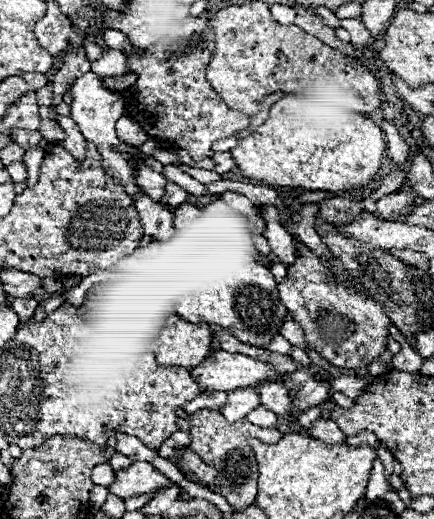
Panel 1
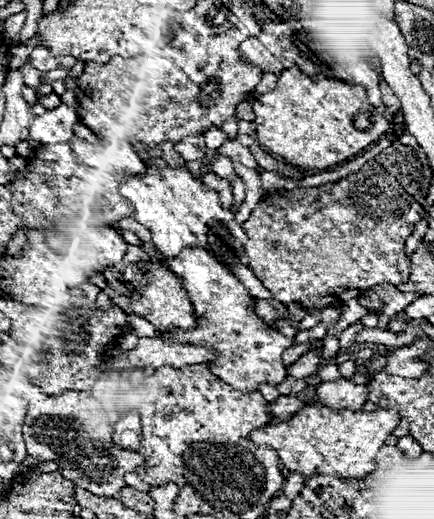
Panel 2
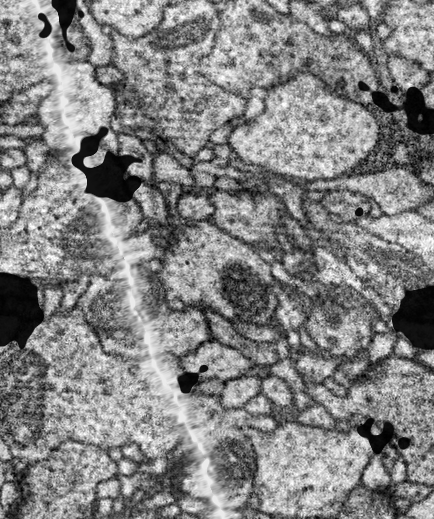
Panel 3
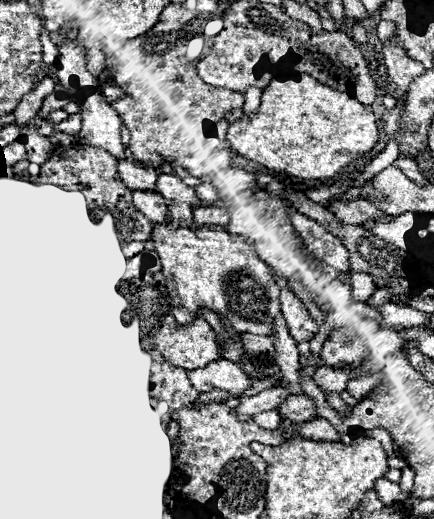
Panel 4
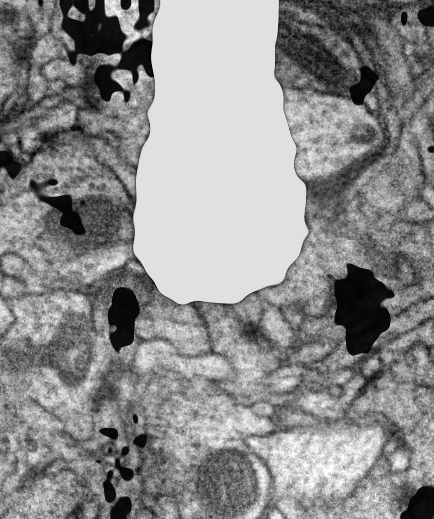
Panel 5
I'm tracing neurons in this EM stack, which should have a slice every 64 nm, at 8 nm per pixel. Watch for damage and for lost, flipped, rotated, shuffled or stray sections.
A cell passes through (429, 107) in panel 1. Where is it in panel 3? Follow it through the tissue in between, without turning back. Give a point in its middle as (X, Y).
(411, 78)

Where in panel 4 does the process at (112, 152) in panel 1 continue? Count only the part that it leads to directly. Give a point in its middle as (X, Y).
(101, 127)

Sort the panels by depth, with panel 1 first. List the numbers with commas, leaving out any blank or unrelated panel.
1, 3, 4, 5, 2

